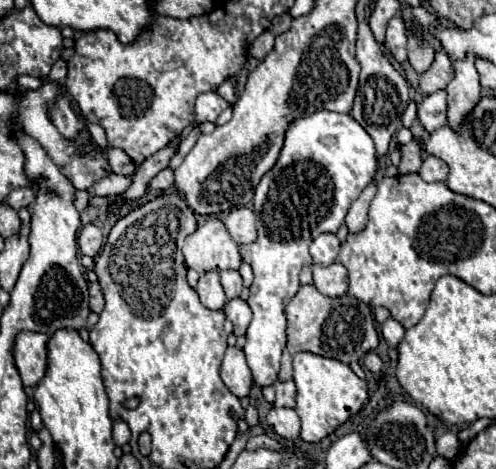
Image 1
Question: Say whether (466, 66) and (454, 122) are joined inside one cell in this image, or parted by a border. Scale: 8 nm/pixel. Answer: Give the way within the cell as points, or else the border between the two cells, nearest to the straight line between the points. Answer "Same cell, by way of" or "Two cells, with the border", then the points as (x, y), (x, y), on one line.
Same cell, by way of (460, 94)

